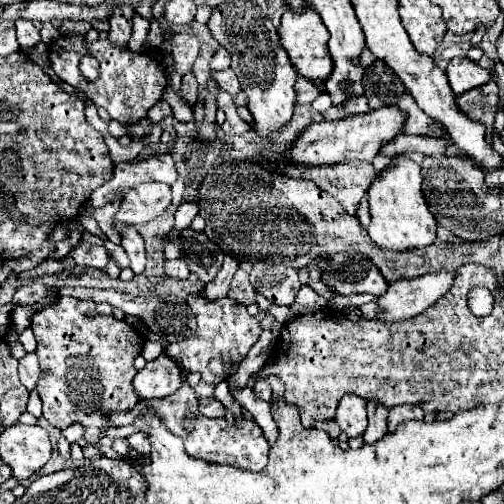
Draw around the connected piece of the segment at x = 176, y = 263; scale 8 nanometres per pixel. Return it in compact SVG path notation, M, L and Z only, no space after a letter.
M184 259L167 260L164 267L166 267L166 275L174 277L174 279L188 279L188 275L190 275L190 269L184 263Z

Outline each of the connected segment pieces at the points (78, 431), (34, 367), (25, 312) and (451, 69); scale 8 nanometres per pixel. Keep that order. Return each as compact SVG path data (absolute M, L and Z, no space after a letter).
M75 423L74 425L71 425L70 427L61 431L61 435L64 436L65 439L71 444L79 440L83 436L83 434L84 429L78 423Z
M28 353L24 359L20 359L20 381L26 385L28 391L36 389L38 377L40 377L40 365L38 365L38 357L34 353Z
M19 306L15 308L10 316L10 331L14 330L20 335L31 324L31 319L36 315L34 307Z
M462 57L462 59L452 59L448 63L448 69L446 69L446 75L448 75L448 81L450 81L450 87L456 95L462 95L474 87L480 87L484 83L490 81L490 73L486 69L482 69L478 63Z

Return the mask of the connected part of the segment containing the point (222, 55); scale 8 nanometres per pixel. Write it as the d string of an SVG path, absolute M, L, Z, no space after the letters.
M218 47L216 55L214 55L212 61L210 61L210 67L212 67L214 71L218 71L218 69L228 69L228 67L230 67L230 53L226 53L224 47Z

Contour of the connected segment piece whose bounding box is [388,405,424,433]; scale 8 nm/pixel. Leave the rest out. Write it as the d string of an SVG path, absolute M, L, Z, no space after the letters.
M398 405L398 407L390 409L390 413L388 413L388 431L394 433L396 425L410 421L410 419L418 421L422 417L424 417L424 411L418 409L418 405Z

